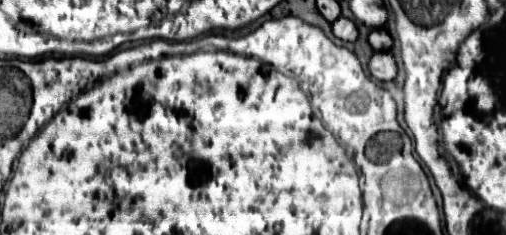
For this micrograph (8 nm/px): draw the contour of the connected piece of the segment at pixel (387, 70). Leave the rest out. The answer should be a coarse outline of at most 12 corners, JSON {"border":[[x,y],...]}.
{"border":[[375,52],[371,74],[381,82],[397,76],[397,62],[389,52]]}

